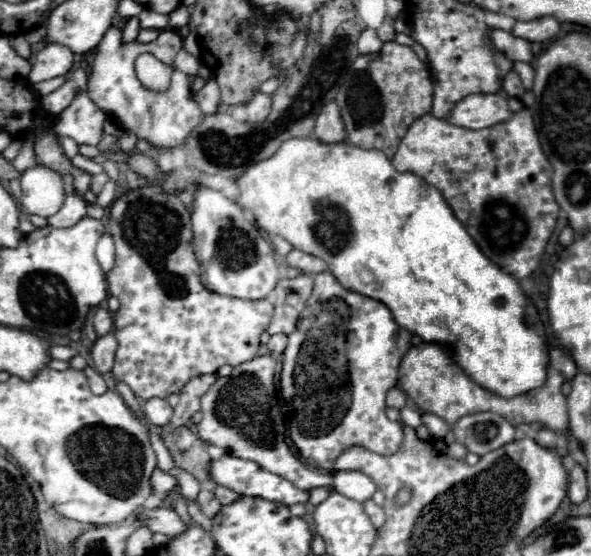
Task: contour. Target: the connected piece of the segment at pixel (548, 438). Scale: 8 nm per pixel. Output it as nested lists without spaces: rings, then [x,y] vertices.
[[[543,428],[537,432],[537,442],[541,446],[547,446],[547,448],[553,448],[555,442],[557,442],[557,434],[551,430],[551,428]]]

